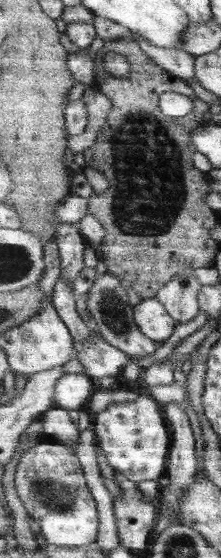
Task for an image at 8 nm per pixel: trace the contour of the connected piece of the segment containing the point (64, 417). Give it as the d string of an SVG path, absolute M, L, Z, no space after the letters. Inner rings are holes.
M53 406L41 415L40 420L44 439L70 445L80 436L81 432L77 430L77 424L73 424L69 411L64 408Z

